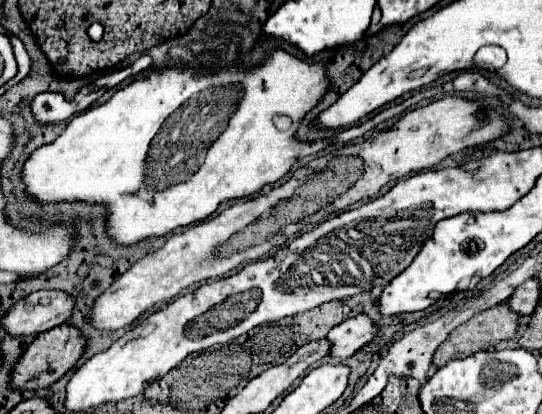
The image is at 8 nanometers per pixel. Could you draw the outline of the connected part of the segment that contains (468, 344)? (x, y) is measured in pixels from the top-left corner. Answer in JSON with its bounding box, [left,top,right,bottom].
[433,302,521,366]

